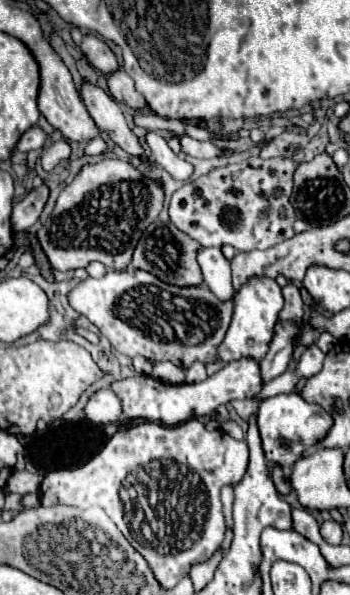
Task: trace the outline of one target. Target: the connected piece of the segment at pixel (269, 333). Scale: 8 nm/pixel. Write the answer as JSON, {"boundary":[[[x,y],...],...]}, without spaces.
{"boundary":[[[251,279],[235,297],[235,313],[229,325],[229,331],[220,344],[217,353],[223,363],[229,363],[241,358],[257,359],[265,357],[269,351],[269,339],[273,339],[273,327],[277,323],[277,315],[283,309],[283,295],[281,287],[273,279]]]}

